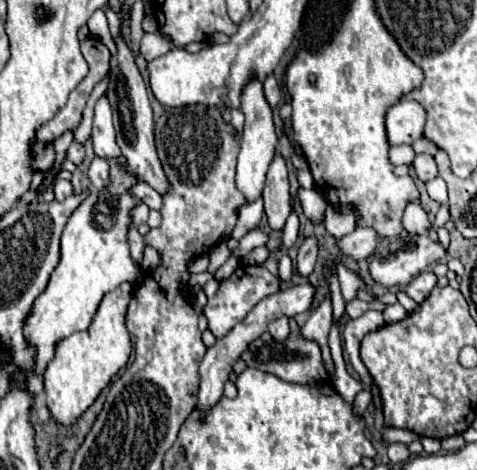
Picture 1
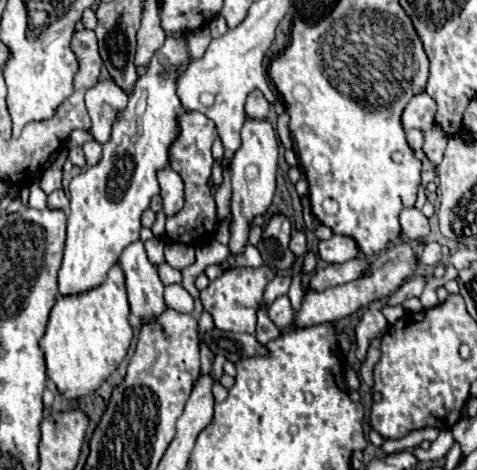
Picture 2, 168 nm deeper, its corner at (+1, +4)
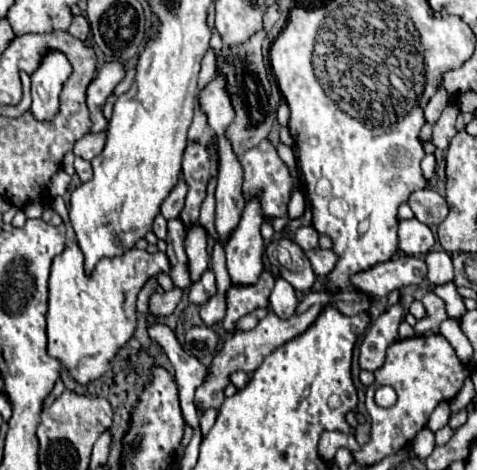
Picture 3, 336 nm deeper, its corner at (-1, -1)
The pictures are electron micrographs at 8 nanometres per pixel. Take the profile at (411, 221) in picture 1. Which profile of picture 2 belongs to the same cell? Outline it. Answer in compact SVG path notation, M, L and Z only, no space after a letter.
M404 208L400 214L400 226L410 240L422 240L430 234L428 218L418 208Z

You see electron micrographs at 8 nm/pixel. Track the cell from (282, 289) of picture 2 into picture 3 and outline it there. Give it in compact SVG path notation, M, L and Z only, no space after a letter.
M256 309L254 313L250 313L250 315L242 317L242 319L238 321L238 331L250 331L250 329L254 329L254 327L256 327L256 323L258 323L266 313L268 313L266 309Z

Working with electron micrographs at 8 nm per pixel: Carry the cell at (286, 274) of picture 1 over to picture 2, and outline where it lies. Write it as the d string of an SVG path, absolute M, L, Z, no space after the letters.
M296 232L296 234L292 236L292 240L290 240L290 250L292 250L292 254L296 254L296 256L302 256L302 254L306 252L306 236L304 236L304 232Z

